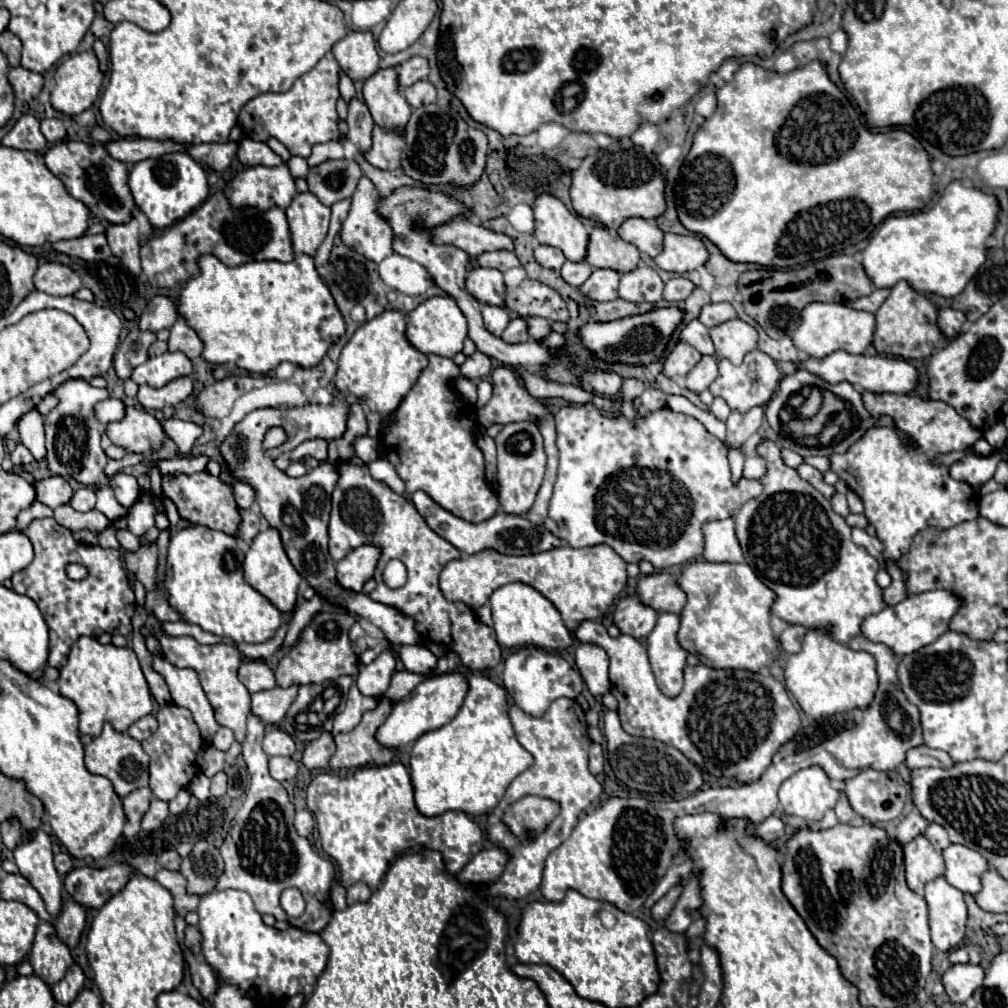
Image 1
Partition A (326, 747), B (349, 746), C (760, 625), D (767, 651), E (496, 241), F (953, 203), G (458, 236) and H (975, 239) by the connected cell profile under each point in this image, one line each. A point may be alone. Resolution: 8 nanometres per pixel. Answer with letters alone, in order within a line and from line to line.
A
B
C D
E G
F H

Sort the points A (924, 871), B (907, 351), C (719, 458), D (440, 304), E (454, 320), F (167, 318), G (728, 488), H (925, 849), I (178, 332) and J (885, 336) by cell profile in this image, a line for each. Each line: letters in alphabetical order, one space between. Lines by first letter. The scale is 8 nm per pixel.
A H
B J
C G
D E
F
I

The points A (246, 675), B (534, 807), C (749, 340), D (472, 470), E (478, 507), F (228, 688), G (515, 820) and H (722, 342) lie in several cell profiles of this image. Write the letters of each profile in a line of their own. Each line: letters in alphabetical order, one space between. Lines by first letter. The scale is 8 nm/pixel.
A
B G
C H
D E
F

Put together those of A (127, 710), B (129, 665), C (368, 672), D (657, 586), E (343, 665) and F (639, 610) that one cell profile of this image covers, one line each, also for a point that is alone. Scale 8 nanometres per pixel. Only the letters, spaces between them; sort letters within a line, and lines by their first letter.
A B
C
D
E
F

